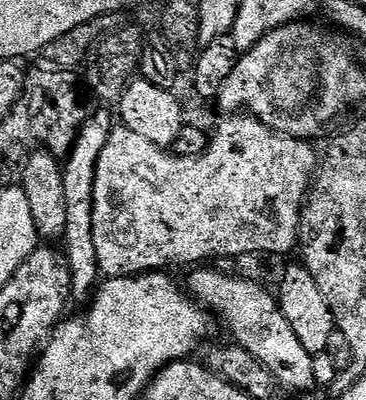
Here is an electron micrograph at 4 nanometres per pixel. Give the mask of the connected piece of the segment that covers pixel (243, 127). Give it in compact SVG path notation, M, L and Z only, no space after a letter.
M231 114L227 121L210 137L207 150L200 156L176 156L170 151L158 148L149 138L144 138L134 130L122 126L112 127L109 142L105 142L105 150L101 150L101 158L97 158L97 178L93 186L93 246L97 246L97 262L100 273L104 277L142 276L145 272L158 272L166 269L166 264L191 264L199 266L204 262L215 262L218 256L251 256L254 252L272 252L279 256L282 252L293 249L299 242L299 216L307 193L313 183L317 171L317 152L310 147L308 141L296 140L294 136L284 136L269 126L262 124L250 114Z

